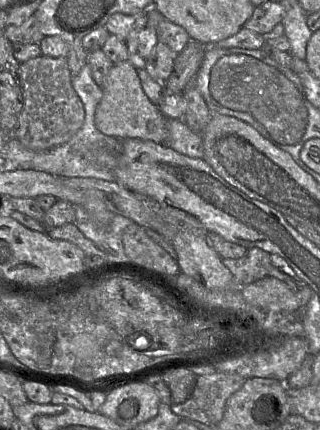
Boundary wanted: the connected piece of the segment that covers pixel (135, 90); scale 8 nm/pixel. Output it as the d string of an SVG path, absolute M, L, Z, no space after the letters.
M128 61L114 64L102 85L103 96L95 111L95 126L107 136L163 143L168 136L167 118L142 89L137 69Z

